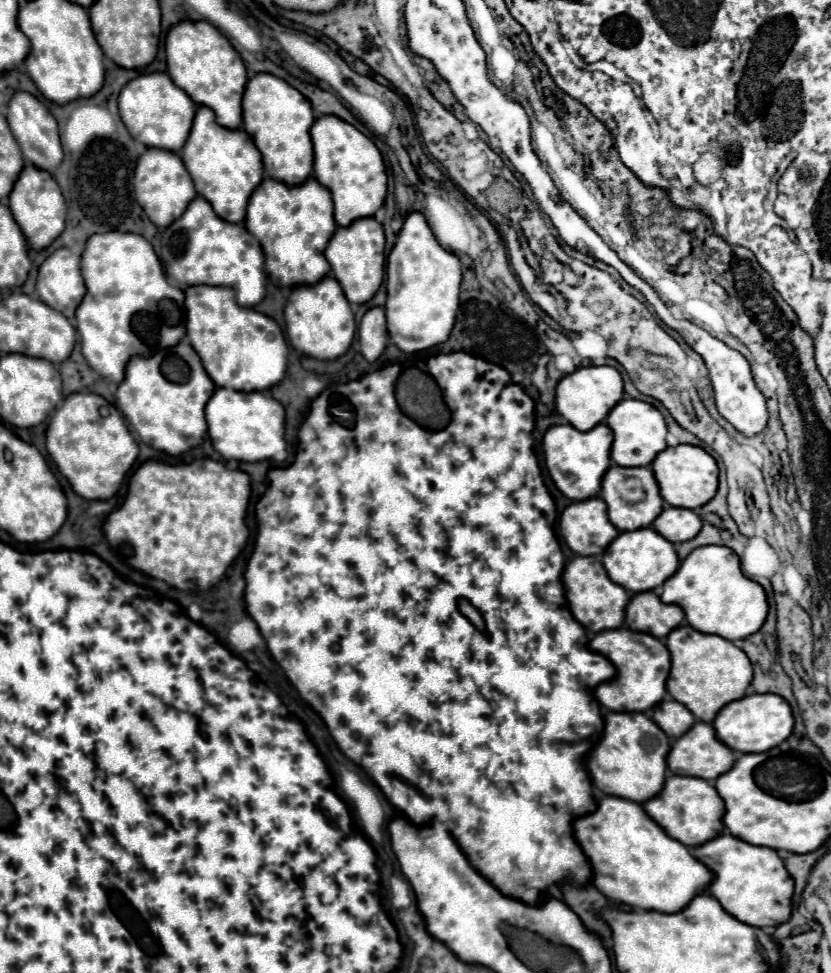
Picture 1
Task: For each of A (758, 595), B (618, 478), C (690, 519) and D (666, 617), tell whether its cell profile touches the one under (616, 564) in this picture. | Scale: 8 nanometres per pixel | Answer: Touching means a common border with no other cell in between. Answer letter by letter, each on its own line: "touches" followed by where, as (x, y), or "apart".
A: touches (670, 576)
B: touches (635, 529)
C: touches (661, 535)
D: touches (643, 591)

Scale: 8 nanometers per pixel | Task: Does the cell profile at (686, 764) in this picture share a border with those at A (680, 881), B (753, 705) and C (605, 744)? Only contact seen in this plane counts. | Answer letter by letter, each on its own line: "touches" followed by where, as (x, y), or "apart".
A: apart
B: touches (721, 741)
C: touches (665, 757)

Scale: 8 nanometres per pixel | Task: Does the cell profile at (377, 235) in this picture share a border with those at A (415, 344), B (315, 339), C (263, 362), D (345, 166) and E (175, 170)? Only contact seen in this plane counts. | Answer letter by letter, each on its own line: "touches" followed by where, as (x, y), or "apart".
A: touches (384, 267)
B: touches (342, 289)
C: apart
D: touches (354, 221)
E: apart

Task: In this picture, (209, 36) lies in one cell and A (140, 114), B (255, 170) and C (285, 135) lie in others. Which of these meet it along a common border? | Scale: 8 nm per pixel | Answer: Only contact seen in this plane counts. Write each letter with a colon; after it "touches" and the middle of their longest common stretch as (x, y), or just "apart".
A: touches (181, 89)
B: touches (215, 118)
C: touches (241, 101)

